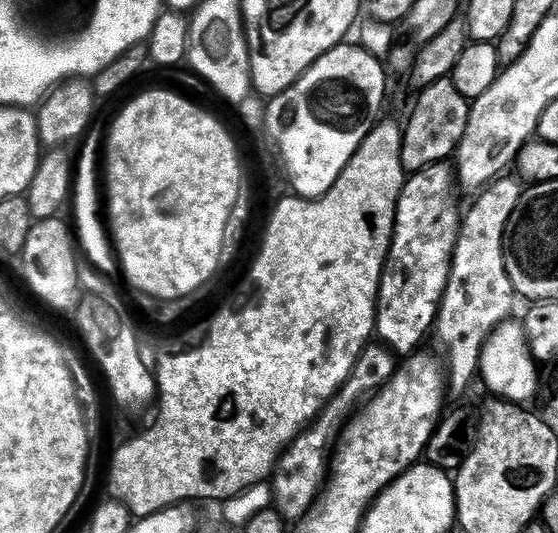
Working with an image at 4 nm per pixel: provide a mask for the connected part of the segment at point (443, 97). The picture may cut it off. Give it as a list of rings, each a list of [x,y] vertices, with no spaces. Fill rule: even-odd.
[[[442,77],[437,79],[437,83],[422,86],[418,92],[419,98],[411,109],[411,118],[403,125],[401,163],[408,174],[419,173],[430,165],[454,158],[471,114],[471,105],[465,99],[465,95],[457,91],[450,77]]]

